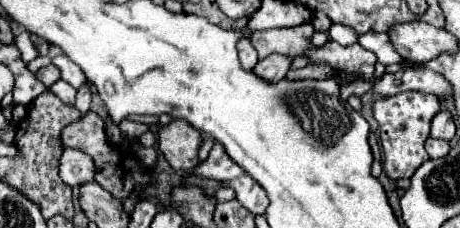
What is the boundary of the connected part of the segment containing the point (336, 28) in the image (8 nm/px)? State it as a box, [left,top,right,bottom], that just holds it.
[331,24,359,46]

